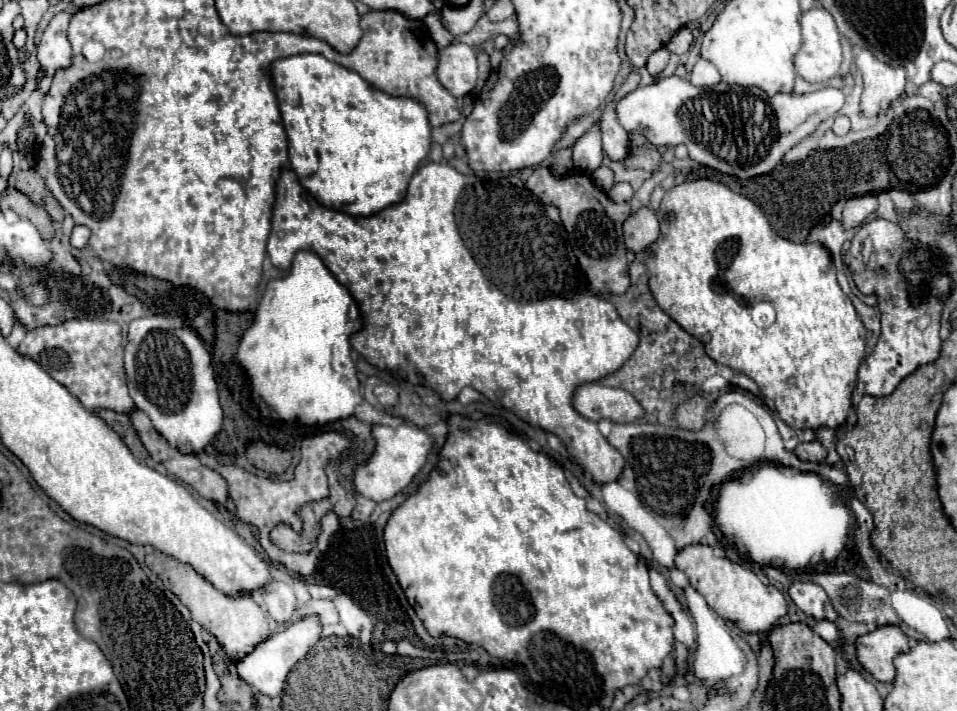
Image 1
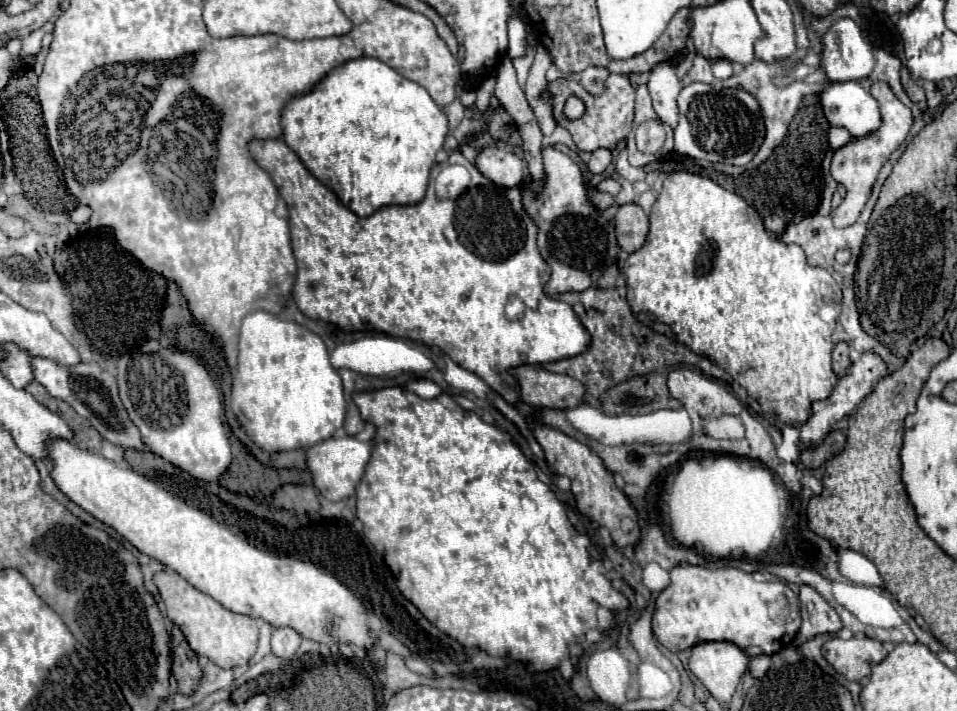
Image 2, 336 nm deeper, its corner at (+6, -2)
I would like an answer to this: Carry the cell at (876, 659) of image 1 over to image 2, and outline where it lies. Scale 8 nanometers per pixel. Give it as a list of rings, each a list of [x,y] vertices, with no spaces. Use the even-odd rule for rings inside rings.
[[[836,637],[824,643],[822,655],[848,681],[864,681],[872,673],[872,665],[880,663],[888,651],[870,637],[852,637],[848,641]]]

